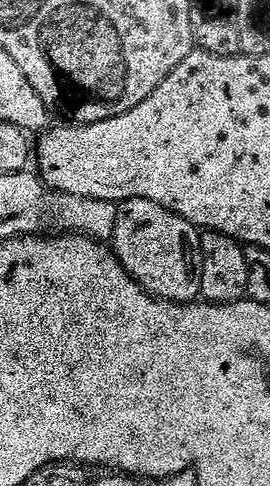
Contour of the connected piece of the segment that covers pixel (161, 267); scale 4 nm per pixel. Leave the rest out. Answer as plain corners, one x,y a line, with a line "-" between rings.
144,198
123,200
117,205
112,251
124,270
144,291
174,304
192,304
202,294
202,237
184,218

